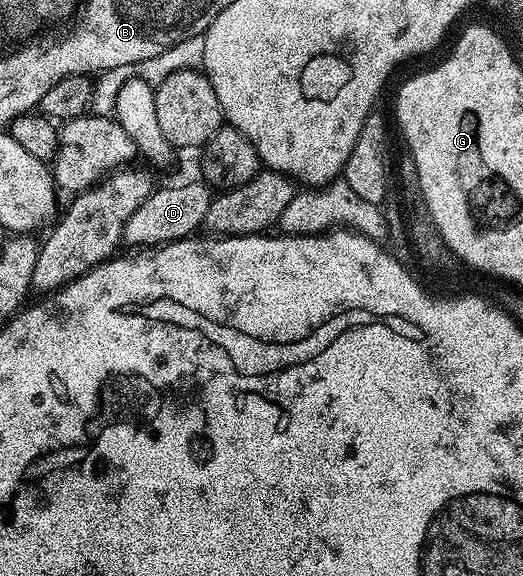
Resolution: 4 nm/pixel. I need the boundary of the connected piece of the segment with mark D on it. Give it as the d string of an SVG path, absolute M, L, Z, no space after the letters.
M205 181L186 183L183 187L162 187L150 194L128 217L128 225L124 225L121 242L130 249L153 249L163 243L174 243L177 239L189 239L195 234L197 227L201 228L206 222L206 214L210 208L212 188Z

